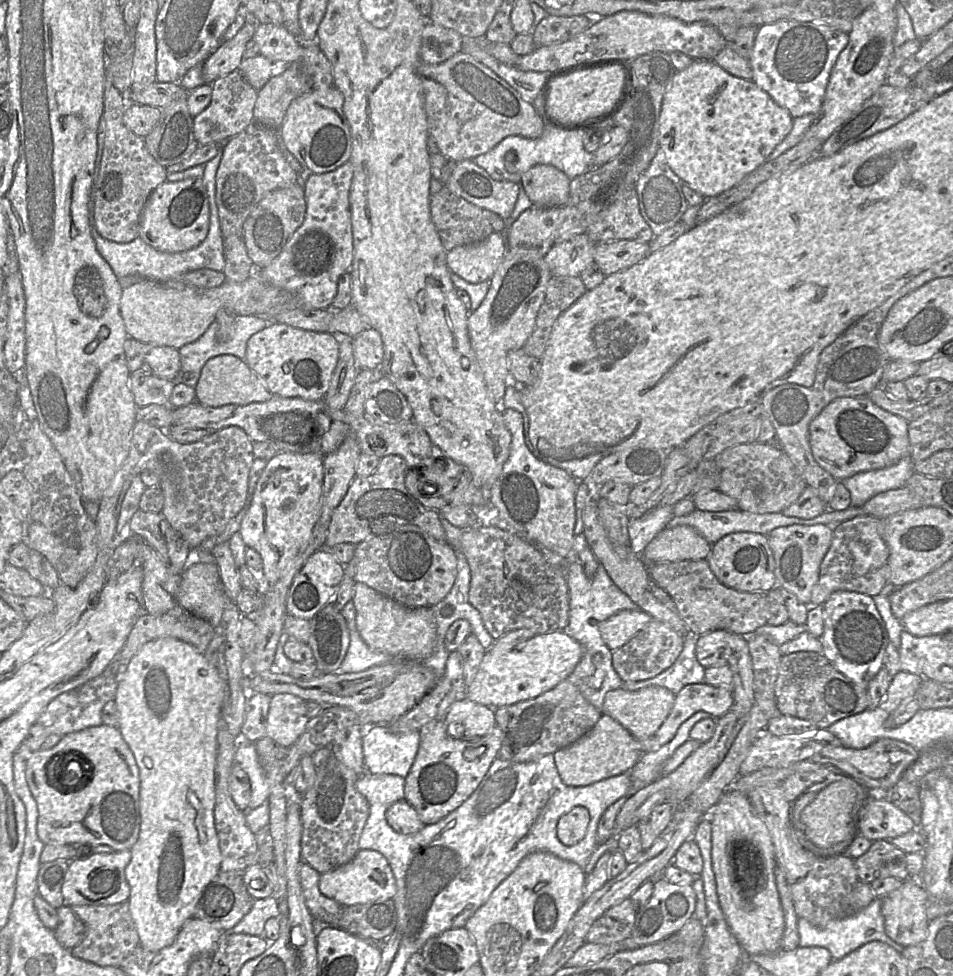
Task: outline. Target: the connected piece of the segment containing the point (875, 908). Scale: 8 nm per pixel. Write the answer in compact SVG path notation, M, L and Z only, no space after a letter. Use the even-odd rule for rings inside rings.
M877 897L867 907L863 908L859 912L852 913L843 918L834 919L824 927L816 927L808 920L799 918L797 922L799 946L824 947L830 952L833 960L840 960L850 952L871 941L883 942L895 949L898 953L902 954L904 946L893 941L885 933L881 904L881 897Z

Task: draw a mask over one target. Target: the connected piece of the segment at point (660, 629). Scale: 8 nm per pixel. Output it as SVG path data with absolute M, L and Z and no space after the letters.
M652 619L626 644L612 652L612 664L623 681L641 681L657 676L678 658L684 646L684 636L665 623Z

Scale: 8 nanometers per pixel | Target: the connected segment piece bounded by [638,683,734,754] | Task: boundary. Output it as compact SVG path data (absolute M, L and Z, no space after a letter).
M706 683L684 686L676 694L674 705L659 727L648 739L638 740L642 754L658 750L671 741L680 725L698 711L704 711L718 719L734 706L730 688L715 687Z

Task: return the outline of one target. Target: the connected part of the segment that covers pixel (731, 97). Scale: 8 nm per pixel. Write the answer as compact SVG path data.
M694 60L687 68L675 73L664 94L659 118L659 147L664 151L667 163L680 179L705 198L709 198L718 196L720 193L732 188L746 175L765 163L770 153L789 134L792 127L793 117L791 114L785 108L778 105L752 79L736 77L712 60Z

